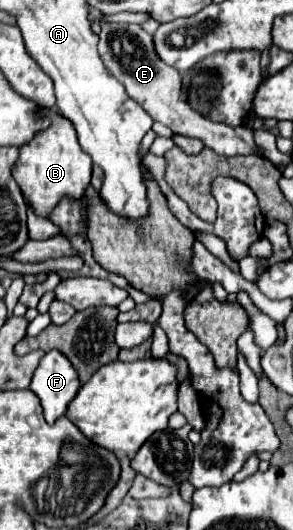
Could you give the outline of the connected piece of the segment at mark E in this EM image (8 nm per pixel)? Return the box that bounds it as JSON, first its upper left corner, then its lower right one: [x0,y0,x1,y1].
[99,22,263,156]

